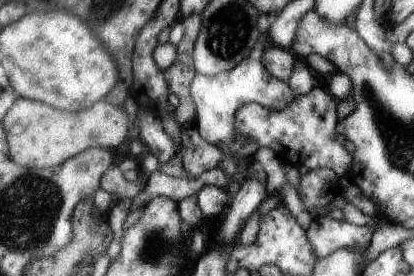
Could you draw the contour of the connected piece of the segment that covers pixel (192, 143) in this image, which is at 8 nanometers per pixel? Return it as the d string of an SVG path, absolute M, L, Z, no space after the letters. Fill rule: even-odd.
M194 117L182 124L182 146L178 152L188 178L195 178L209 169L218 168L224 157L220 148L208 143L200 135L196 120Z

